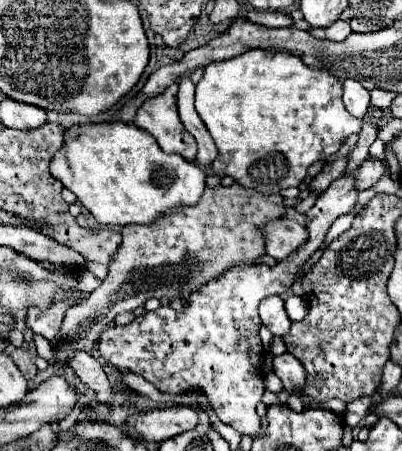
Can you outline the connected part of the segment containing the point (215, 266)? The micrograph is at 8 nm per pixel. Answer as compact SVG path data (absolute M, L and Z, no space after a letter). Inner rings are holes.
M234 183L230 187L206 187L194 207L178 209L152 225L122 227L122 243L112 257L108 277L86 301L70 307L64 317L60 329L62 345L56 353L58 359L66 361L76 349L90 351L102 329L112 323L118 313L134 311L152 297L160 301L186 301L196 289L202 289L230 267L258 265L260 257L266 255L264 223L282 219L284 215L286 205L282 195L262 195Z

